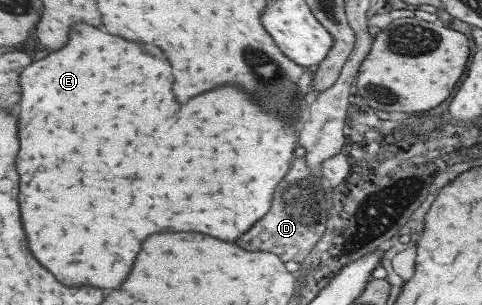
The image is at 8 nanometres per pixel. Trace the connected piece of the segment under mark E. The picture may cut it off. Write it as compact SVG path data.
M83 23L73 27L69 45L65 49L55 51L43 61L33 63L21 75L21 89L25 89L21 99L21 113L19 113L21 157L17 161L17 169L21 169L21 213L25 221L25 231L29 233L29 247L33 249L33 255L55 277L61 277L65 285L69 287L93 285L99 289L119 289L127 281L129 273L133 271L133 265L139 253L143 251L143 243L149 235L167 233L167 231L199 231L219 237L223 241L235 241L271 211L275 187L288 175L295 160L293 151L300 139L299 123L293 125L289 119L281 115L267 113L263 107L251 101L251 97L245 91L237 87L221 87L181 105L173 99L171 93L173 83L175 77L171 75L171 63L167 61L163 51L155 49L153 45L141 45L141 43L127 41L123 37L103 33L101 29Z

